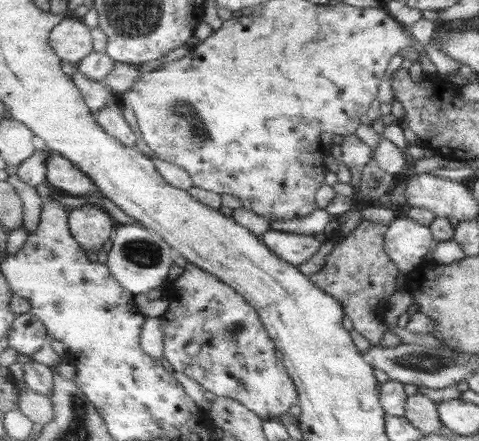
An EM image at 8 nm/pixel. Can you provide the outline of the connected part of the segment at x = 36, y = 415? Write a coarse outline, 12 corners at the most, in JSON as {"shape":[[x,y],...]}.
{"shape":[[26,385],[19,410],[32,422],[54,423],[53,401]]}

